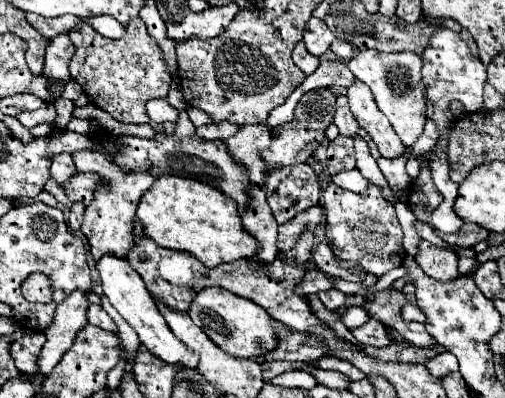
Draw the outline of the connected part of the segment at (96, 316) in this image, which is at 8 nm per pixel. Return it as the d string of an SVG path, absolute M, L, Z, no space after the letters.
M97 304L89 306L89 324L97 326L97 328L103 328L103 330L109 330L109 332L117 332L117 326L111 320L111 316Z

